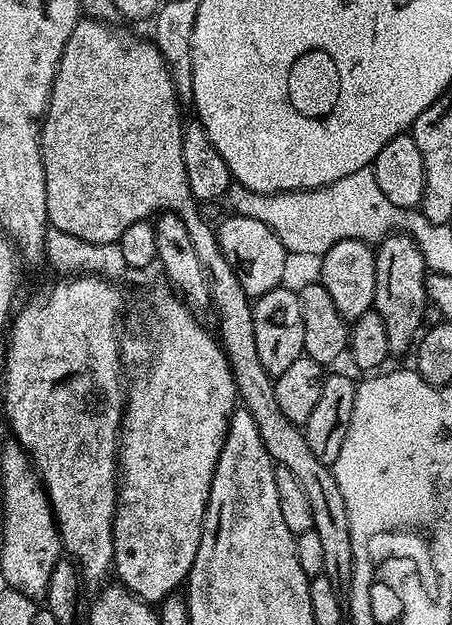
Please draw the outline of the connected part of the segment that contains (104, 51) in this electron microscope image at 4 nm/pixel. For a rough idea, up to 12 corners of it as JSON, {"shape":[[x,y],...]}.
{"shape":[[80,19],[39,130],[50,228],[119,242],[189,231],[242,408],[351,588],[332,466],[282,413],[252,298],[189,191],[154,40]]}

